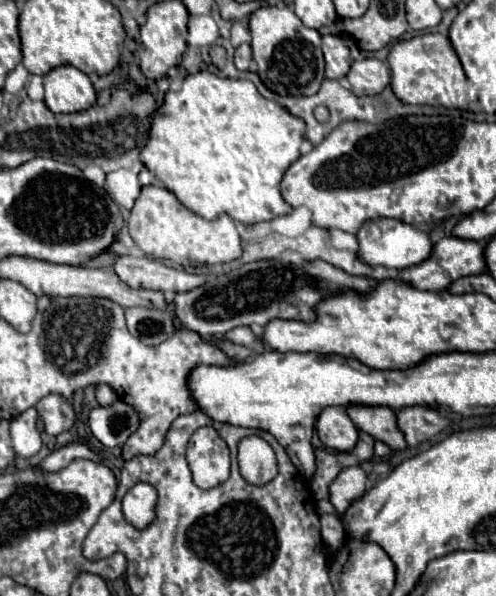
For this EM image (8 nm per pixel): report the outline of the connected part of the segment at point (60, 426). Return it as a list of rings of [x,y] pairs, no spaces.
[[[48,395],[36,405],[42,421],[44,421],[44,431],[50,435],[58,435],[64,429],[70,429],[74,425],[74,409],[72,401],[62,399],[58,395]]]

